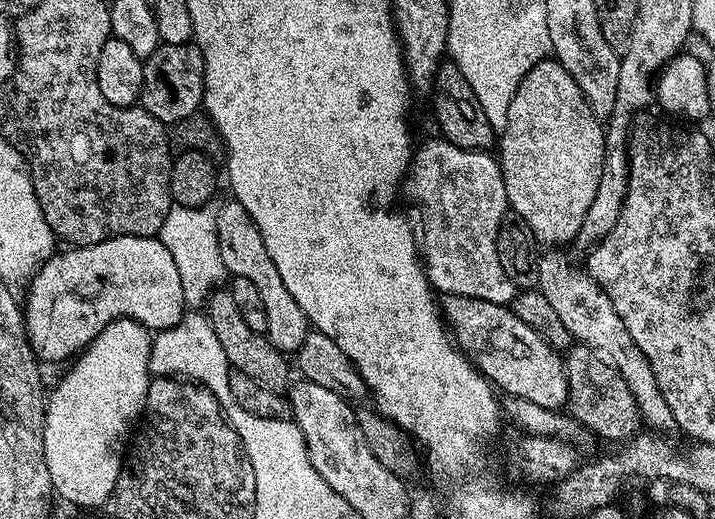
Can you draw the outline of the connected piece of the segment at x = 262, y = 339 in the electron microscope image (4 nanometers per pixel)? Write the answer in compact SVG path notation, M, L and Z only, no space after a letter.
M213 291L207 301L207 308L207 323L212 325L214 334L218 334L218 342L222 342L222 350L226 350L229 365L235 371L246 374L246 378L254 378L254 382L266 386L266 390L283 393L290 384L290 379L288 380L289 357L281 352L280 349L275 348L269 342L265 333L255 332L250 330L250 326L246 326L246 321L243 320L242 314L238 314L238 306L234 306L231 291Z

